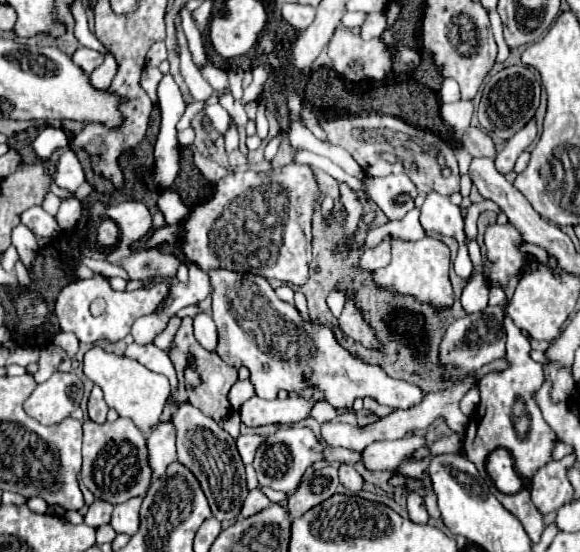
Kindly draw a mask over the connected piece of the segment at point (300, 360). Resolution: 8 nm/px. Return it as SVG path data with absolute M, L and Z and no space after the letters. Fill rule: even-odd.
M209 270L211 284L213 284L213 320L219 330L219 344L217 344L217 354L227 360L227 364L241 368L247 366L251 370L251 382L255 386L255 392L259 398L265 400L275 400L279 390L287 392L301 392L307 386L319 386L325 392L325 398L331 406L335 408L351 408L355 398L365 398L371 396L379 404L391 406L391 408L401 408L407 410L411 406L417 406L425 392L409 384L405 380L393 380L389 378L381 366L371 366L359 360L357 356L349 354L345 348L339 346L335 340L333 332L327 326L319 326L313 322L305 322L297 308L279 300L275 290L269 286L269 282L263 276L257 274L239 274L231 270Z

